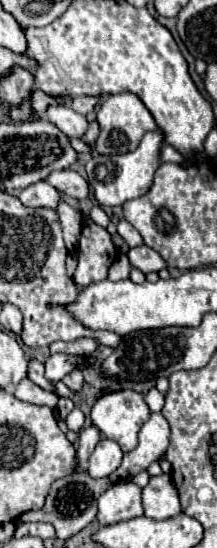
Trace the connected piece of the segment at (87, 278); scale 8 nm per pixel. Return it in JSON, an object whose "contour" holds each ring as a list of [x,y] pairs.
{"contour":[[[83,214],[83,230],[79,240],[79,256],[77,256],[77,270],[73,280],[77,286],[89,286],[107,278],[107,270],[117,258],[117,248],[111,242],[111,234],[93,224]]]}

